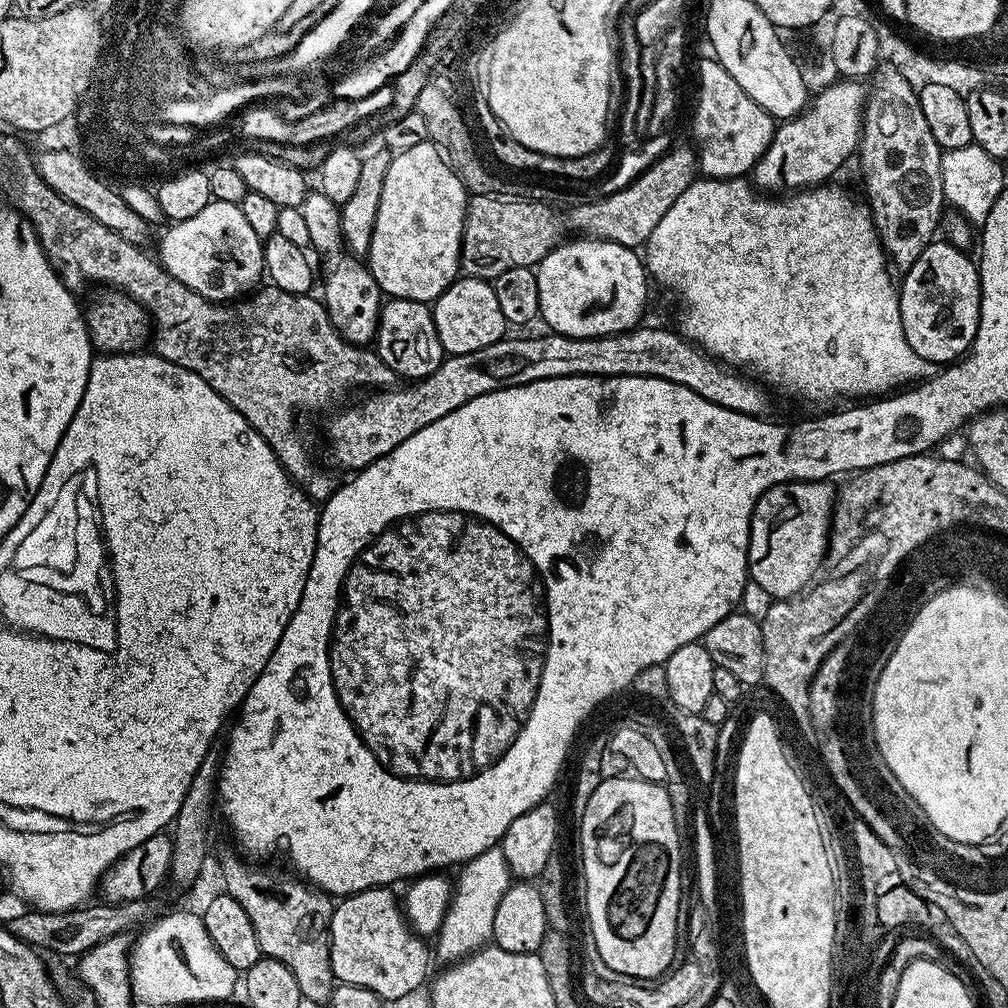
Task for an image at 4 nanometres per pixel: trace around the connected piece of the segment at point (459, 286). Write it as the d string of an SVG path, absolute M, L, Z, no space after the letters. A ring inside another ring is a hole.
M464 276L450 285L431 305L434 326L448 356L470 354L505 339L510 325L498 307L491 283L477 276Z

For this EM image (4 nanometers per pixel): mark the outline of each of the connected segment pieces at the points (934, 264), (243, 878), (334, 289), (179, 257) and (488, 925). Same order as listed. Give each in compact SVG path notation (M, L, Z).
M944 238L922 250L921 256L902 276L898 288L900 317L906 342L924 360L937 366L959 361L972 347L980 321L980 269L969 253Z
M224 856L220 860L220 868L224 871L223 891L231 895L249 915L261 953L269 960L281 960L286 970L294 974L301 997L307 1003L309 1000L312 1004L327 1005L338 983L330 962L333 897L313 888L291 871L263 868L260 865L263 863L249 862L236 856Z
M312 190L303 200L300 209L310 233L310 246L320 250L324 256L324 270L327 274L322 300L331 324L342 334L344 340L365 347L375 339L377 322L380 320L382 293L377 280L361 259L345 250L339 205L324 192Z
M213 199L212 203L198 210L194 218L175 221L170 228L160 244L159 255L165 270L207 300L235 301L243 297L264 272L262 239L254 234L253 227L235 204Z
M493 846L490 850L468 860L455 877L451 902L435 937L434 954L442 964L453 964L485 947L493 934L495 911L506 890L512 885L512 875L503 849Z

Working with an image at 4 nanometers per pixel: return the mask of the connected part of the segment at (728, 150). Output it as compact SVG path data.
M709 58L701 62L700 89L692 112L692 136L696 139L698 168L705 177L731 180L751 173L770 146L773 131L774 117L745 94L719 60Z

